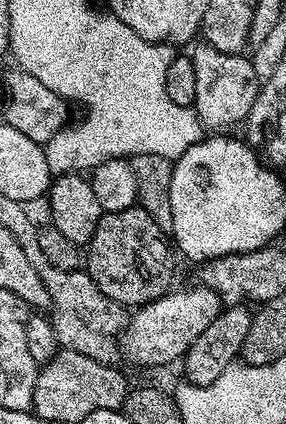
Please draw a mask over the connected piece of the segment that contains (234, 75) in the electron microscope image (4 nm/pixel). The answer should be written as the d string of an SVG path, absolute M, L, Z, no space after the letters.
M204 42L198 44L191 52L195 66L195 113L209 130L233 130L247 118L251 102L255 102L259 81L252 59L245 54L223 54L223 50L215 50Z

